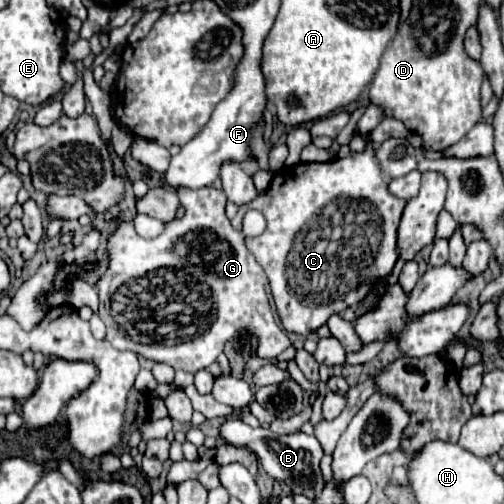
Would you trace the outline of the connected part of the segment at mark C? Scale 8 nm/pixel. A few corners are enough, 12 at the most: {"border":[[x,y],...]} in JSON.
{"border":[[375,150],[299,162],[245,246],[307,336],[397,262],[405,200]]}

